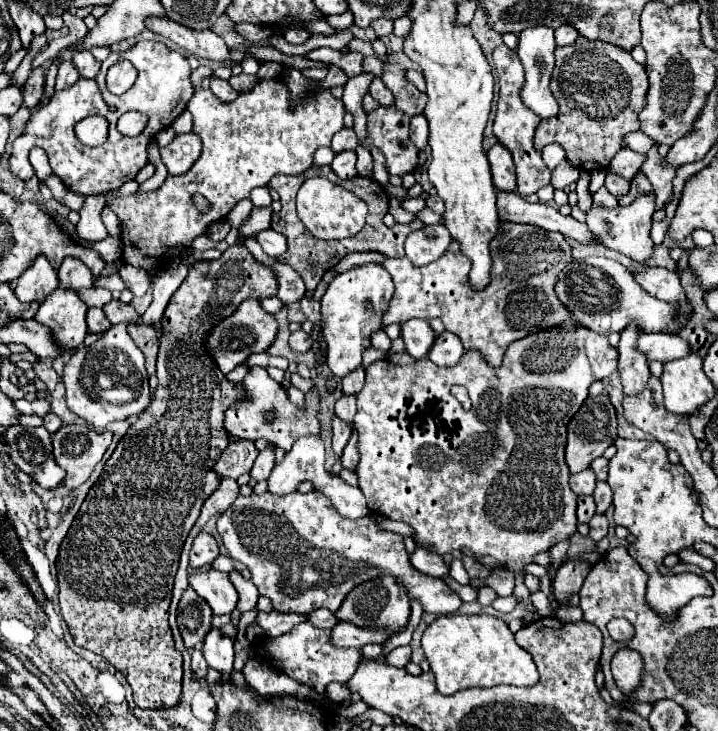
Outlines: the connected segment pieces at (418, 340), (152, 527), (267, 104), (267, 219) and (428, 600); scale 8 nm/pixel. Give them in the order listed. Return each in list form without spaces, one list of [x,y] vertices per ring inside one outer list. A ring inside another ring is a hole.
[[[413,319],[401,325],[401,339],[405,341],[407,353],[415,359],[421,359],[429,353],[435,339],[435,331],[429,327],[427,321]]]
[[[233,245],[217,261],[195,263],[177,291],[187,293],[175,293],[161,319],[157,357],[159,387],[153,393],[151,405],[131,425],[131,431],[125,433],[105,463],[101,477],[89,489],[69,533],[61,541],[57,557],[59,605],[73,641],[79,647],[105,657],[117,671],[121,671],[141,709],[175,707],[181,697],[181,655],[173,645],[167,621],[173,577],[177,573],[181,545],[187,539],[187,533],[195,525],[205,499],[221,483],[221,477],[215,473],[215,461],[229,445],[229,433],[225,433],[223,427],[223,411],[243,397],[243,383],[231,383],[223,373],[219,373],[219,367],[215,367],[215,361],[211,361],[211,355],[205,349],[205,341],[209,331],[221,319],[229,317],[245,299],[273,297],[277,293],[277,279],[273,271],[255,261],[243,245]]]
[[[277,77],[277,79],[267,79],[259,81],[251,91],[239,93],[235,101],[223,103],[219,101],[209,89],[195,89],[191,101],[187,103],[187,111],[191,111],[195,127],[193,131],[199,133],[203,141],[203,151],[195,165],[185,173],[177,177],[167,177],[163,187],[157,191],[137,191],[127,197],[117,197],[107,201],[107,207],[121,219],[121,243],[123,243],[123,263],[129,263],[133,267],[151,271],[159,269],[163,259],[171,249],[175,247],[191,247],[191,241],[195,237],[205,235],[207,227],[223,217],[235,207],[237,201],[247,199],[249,191],[255,187],[265,187],[271,177],[283,173],[283,175],[299,175],[307,171],[313,165],[313,153],[319,147],[329,147],[331,137],[343,129],[343,115],[345,107],[341,99],[335,99],[331,95],[331,89],[319,87],[309,91],[309,95],[295,105],[295,111],[289,109],[291,99],[289,99],[289,89],[287,83]],[[193,195],[203,195],[209,203],[207,211],[199,211],[193,205]]]
[[[253,207],[251,217],[245,221],[245,225],[239,229],[239,233],[257,235],[259,231],[263,231],[271,225],[271,215],[273,215],[273,211],[269,207]]]
[[[319,491],[309,493],[289,493],[283,497],[275,497],[273,493],[263,495],[239,495],[235,503],[217,519],[217,531],[227,547],[231,559],[241,561],[251,571],[251,579],[259,589],[259,595],[265,595],[273,601],[273,607],[281,613],[311,613],[315,609],[331,609],[337,611],[347,597],[347,593],[363,581],[369,581],[379,575],[393,575],[399,585],[407,589],[411,599],[417,599],[423,605],[425,613],[435,615],[449,615],[461,607],[461,597],[445,585],[441,579],[427,577],[411,567],[403,537],[399,533],[391,533],[383,529],[373,519],[347,519],[337,513],[337,509],[323,497]]]

